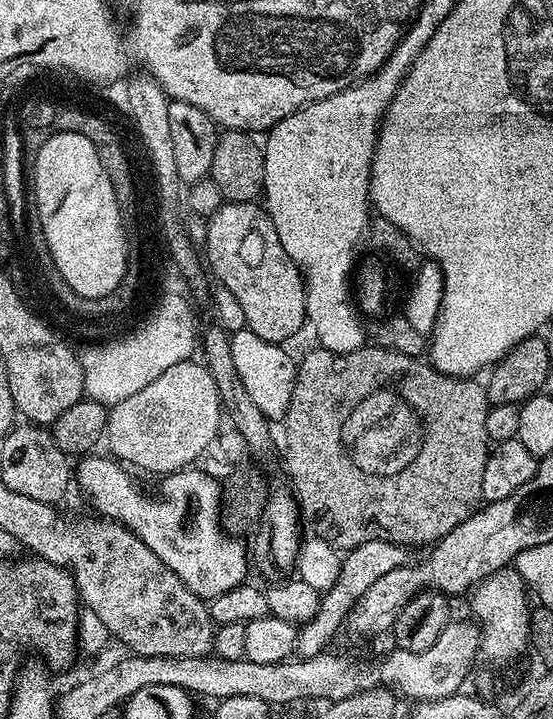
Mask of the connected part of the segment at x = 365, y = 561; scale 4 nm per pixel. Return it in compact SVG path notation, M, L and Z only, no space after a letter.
M381 540L362 542L362 546L347 549L346 555L340 561L338 582L331 590L321 595L318 614L307 624L299 625L296 634L295 655L301 660L325 655L331 649L328 647L331 646L332 639L347 625L348 616L358 602L358 598L362 598L362 594L366 594L366 590L370 590L370 586L374 586L374 582L378 582L378 578L382 578L382 574L395 568L405 567L409 563L408 552L409 549L403 544L382 542Z

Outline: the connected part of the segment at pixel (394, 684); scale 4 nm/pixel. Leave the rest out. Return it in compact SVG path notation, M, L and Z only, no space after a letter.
M449 622L446 630L438 634L438 642L434 642L434 646L429 646L427 650L421 652L392 650L380 664L379 683L401 697L409 696L412 702L440 700L459 693L465 687L464 679L472 668L472 659L477 659L482 632L475 623L456 623Z

